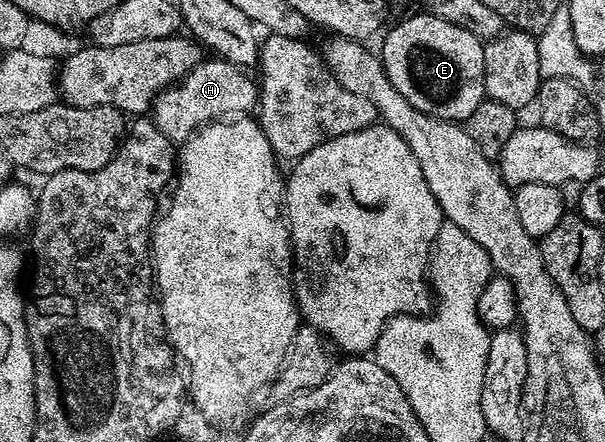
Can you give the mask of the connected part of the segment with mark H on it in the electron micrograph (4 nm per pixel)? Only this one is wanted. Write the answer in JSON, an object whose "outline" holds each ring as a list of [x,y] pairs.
{"outline":[[[204,58],[189,74],[185,74],[170,88],[155,97],[153,126],[172,142],[182,142],[206,124],[224,118],[235,118],[256,107],[259,103],[259,84],[251,81],[244,69],[227,60]]]}

